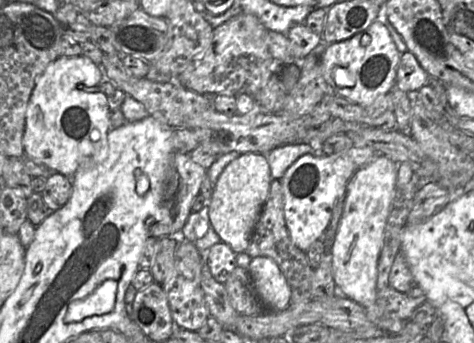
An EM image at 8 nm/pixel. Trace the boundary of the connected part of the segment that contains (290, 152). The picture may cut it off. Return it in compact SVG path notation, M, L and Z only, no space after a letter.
M290 143L278 146L269 151L266 156L270 166L272 179L281 179L286 170L304 154L324 155L321 146L311 146L308 143Z

